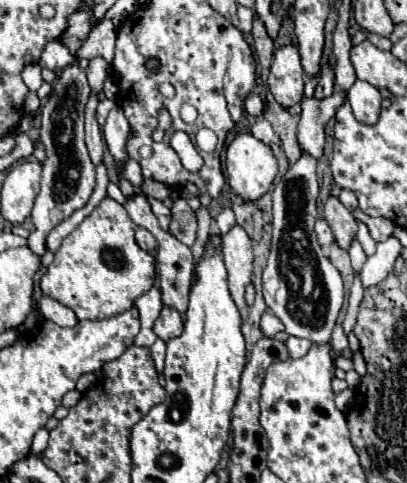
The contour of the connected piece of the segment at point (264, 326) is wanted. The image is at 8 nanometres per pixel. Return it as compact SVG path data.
M266 310L266 312L262 314L262 318L260 318L260 330L262 330L264 336L272 338L276 332L284 330L284 326L282 326L282 322L280 322L274 314L270 314L270 310Z

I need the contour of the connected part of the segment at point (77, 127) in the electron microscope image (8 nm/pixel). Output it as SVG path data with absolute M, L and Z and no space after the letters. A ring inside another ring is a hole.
M70 64L62 70L60 78L54 80L54 90L48 96L46 104L42 106L42 128L40 128L40 140L46 148L46 160L42 170L42 182L40 192L36 196L34 208L32 208L32 222L36 226L36 232L30 234L28 246L32 252L42 256L44 250L44 238L46 234L58 226L66 216L72 216L76 210L86 206L94 186L94 164L88 156L86 144L84 144L84 106L90 96L88 80L84 70L78 64Z

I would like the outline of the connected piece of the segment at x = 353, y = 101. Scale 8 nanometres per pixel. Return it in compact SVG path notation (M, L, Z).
M356 80L354 86L348 90L348 102L352 106L354 116L362 124L374 124L380 116L382 96L380 90L364 80Z

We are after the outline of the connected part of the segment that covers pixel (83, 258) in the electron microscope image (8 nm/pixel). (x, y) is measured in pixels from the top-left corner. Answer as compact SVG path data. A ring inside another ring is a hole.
M106 196L92 214L62 240L54 262L40 280L42 292L72 308L78 320L102 320L130 310L134 300L152 288L156 276L154 256L144 252L134 240L136 228L124 206Z

